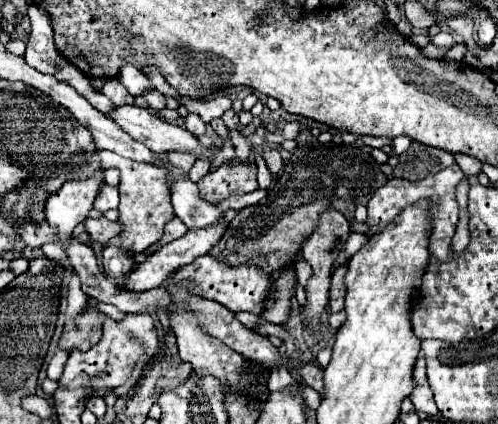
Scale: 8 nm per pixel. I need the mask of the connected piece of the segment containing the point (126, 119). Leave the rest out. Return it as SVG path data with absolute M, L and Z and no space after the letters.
M121 105L121 107L115 107L113 111L107 113L109 119L113 119L127 135L131 135L135 141L147 145L153 153L163 153L163 151L183 151L183 153L191 153L195 157L201 157L201 155L207 155L207 157L215 157L221 147L213 147L209 143L201 143L193 133L189 133L187 129L183 127L177 127L173 123L167 123L163 119L159 119L157 115L149 113L147 109L141 109L137 105Z

